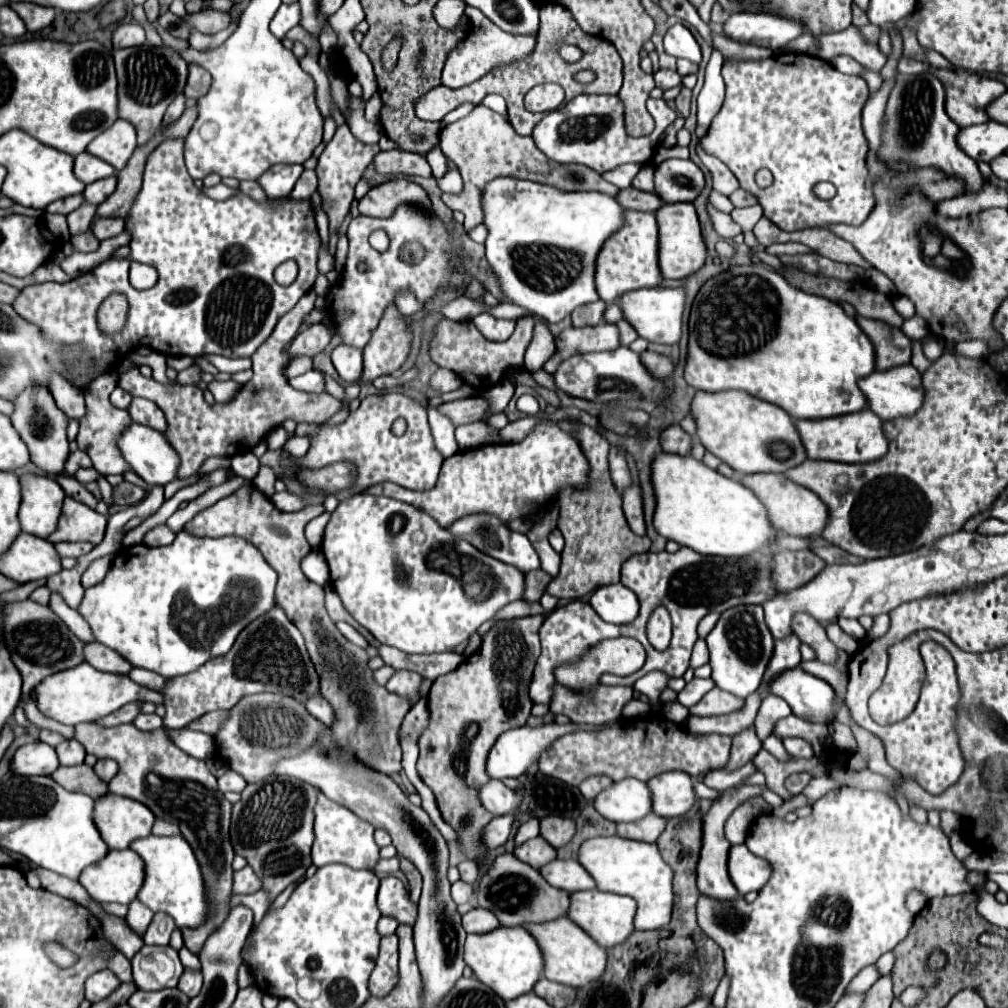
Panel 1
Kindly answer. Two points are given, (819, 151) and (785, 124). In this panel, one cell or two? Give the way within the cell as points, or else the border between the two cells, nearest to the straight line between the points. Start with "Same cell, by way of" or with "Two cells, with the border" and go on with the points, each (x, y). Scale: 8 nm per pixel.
Same cell, by way of (795, 142)

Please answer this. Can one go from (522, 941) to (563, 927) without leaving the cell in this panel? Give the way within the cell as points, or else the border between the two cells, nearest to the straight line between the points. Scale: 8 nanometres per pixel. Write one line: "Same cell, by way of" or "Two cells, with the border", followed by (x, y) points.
Two cells, with the border (523, 926), (535, 938), (537, 945), (540, 945), (541, 953), (544, 959), (544, 969), (542, 970), (542, 976)

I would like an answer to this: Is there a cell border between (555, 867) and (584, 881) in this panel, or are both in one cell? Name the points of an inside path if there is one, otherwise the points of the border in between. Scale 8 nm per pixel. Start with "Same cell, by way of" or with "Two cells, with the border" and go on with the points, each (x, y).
Same cell, by way of (570, 875)

